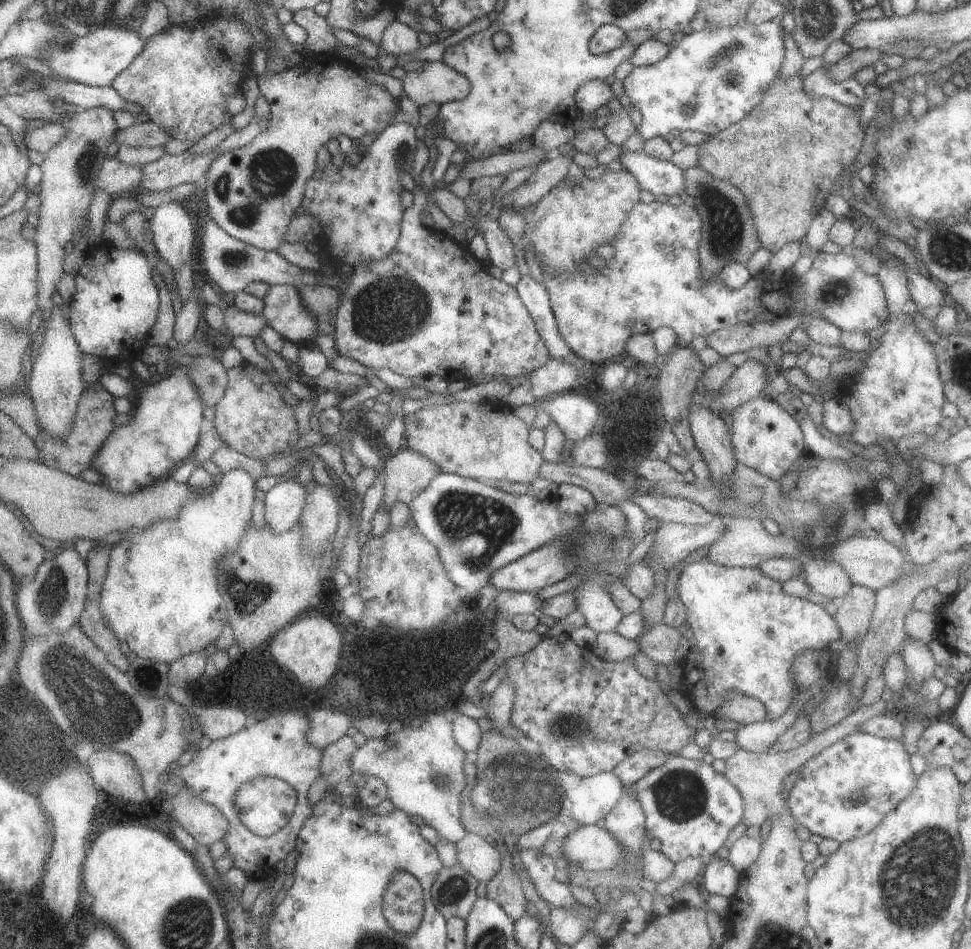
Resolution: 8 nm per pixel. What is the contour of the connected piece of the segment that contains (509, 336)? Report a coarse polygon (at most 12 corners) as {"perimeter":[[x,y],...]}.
{"perimeter":[[413,192],[359,264],[338,355],[405,377],[525,376],[550,359],[516,289]]}

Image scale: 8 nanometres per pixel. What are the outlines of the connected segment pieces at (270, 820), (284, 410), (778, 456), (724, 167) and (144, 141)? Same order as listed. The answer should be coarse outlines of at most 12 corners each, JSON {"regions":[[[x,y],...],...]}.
{"regions":[[[253,778],[234,804],[250,832],[272,836],[288,824],[295,790]],[[227,369],[213,429],[262,462],[297,448],[294,408],[264,372]],[[764,396],[730,413],[738,464],[780,480],[804,454],[794,413]],[[777,76],[698,145],[761,246],[803,241],[856,165],[860,109]],[[151,116],[118,128],[120,146],[162,147],[171,136]]]}

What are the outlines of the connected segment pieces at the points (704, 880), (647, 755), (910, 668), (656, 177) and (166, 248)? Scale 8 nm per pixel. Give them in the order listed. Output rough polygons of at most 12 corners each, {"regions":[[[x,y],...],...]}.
{"regions":[[[712,857],[698,885],[709,895],[731,896],[741,873]],[[660,749],[629,754],[611,771],[624,787],[668,757]],[[928,639],[899,649],[910,685],[933,677],[937,663]],[[622,149],[620,164],[645,197],[683,190],[684,171],[644,151]],[[166,203],[149,220],[160,258],[174,271],[192,256],[194,222]]]}

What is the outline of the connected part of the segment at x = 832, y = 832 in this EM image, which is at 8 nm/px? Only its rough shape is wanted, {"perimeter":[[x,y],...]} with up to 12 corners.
{"perimeter":[[858,730],[796,771],[800,826],[869,833],[914,790],[903,742]]}

